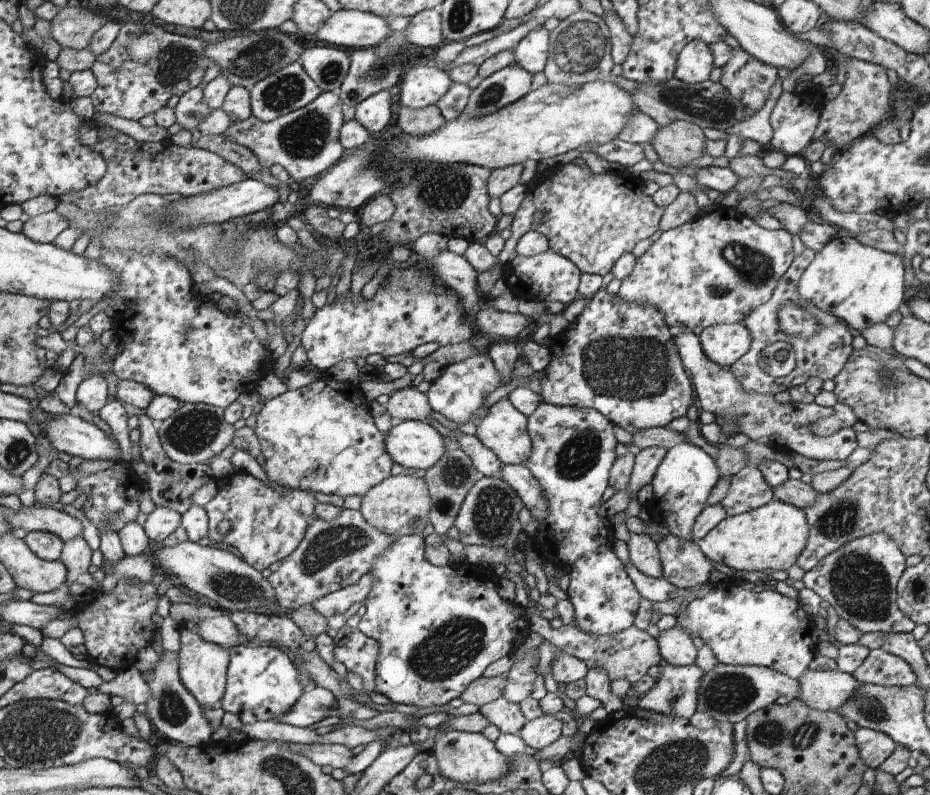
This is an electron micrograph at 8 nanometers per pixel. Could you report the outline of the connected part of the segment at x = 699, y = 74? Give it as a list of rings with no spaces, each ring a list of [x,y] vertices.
[[[694,40],[682,50],[675,68],[675,77],[685,83],[707,81],[715,67],[714,55],[707,43]]]

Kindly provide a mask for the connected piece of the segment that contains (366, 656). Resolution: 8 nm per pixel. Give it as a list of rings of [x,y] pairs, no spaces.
[[[342,627],[333,638],[335,660],[363,678],[366,690],[375,691],[375,666],[379,644],[358,627]]]

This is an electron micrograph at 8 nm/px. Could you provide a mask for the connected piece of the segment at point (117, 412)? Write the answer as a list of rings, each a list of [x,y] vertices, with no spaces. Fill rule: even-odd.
[[[116,398],[106,403],[100,410],[98,416],[104,420],[104,425],[111,429],[111,433],[119,443],[120,462],[130,463],[132,461],[132,442],[129,437],[128,414],[126,408]]]

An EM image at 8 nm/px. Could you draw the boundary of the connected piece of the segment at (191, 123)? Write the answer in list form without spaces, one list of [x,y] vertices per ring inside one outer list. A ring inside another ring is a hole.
[[[198,86],[184,93],[173,108],[176,123],[182,129],[194,131],[211,112],[211,108],[204,102],[203,87]]]

